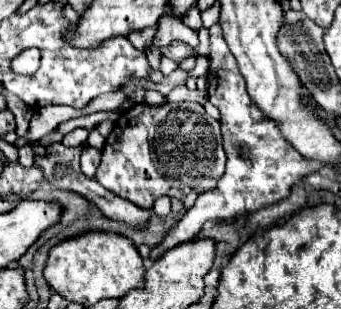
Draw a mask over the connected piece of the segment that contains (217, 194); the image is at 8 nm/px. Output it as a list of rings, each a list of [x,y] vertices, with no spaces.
[[[214,24],[210,28],[210,72],[208,72],[208,100],[220,110],[220,126],[222,126],[222,138],[224,138],[224,152],[226,152],[226,172],[222,174],[222,178],[218,180],[216,188],[214,190],[208,190],[208,192],[202,192],[198,196],[198,200],[194,202],[192,208],[188,208],[182,218],[168,230],[168,234],[164,236],[164,240],[154,246],[150,250],[150,256],[148,260],[150,262],[156,262],[166,250],[170,250],[172,246],[180,244],[180,242],[186,242],[186,240],[192,240],[204,226],[204,222],[212,222],[212,220],[228,220],[228,218],[234,218],[242,212],[256,212],[260,208],[266,208],[282,198],[286,198],[290,194],[290,186],[296,184],[302,176],[310,174],[310,172],[316,172],[320,170],[324,164],[318,164],[314,160],[306,160],[302,158],[284,138],[282,134],[278,132],[276,128],[276,122],[266,118],[258,108],[256,104],[250,100],[248,92],[246,92],[246,84],[244,84],[244,78],[242,74],[238,72],[238,66],[236,66],[236,60],[234,56],[230,54],[224,38],[222,38],[222,28],[218,24]]]

